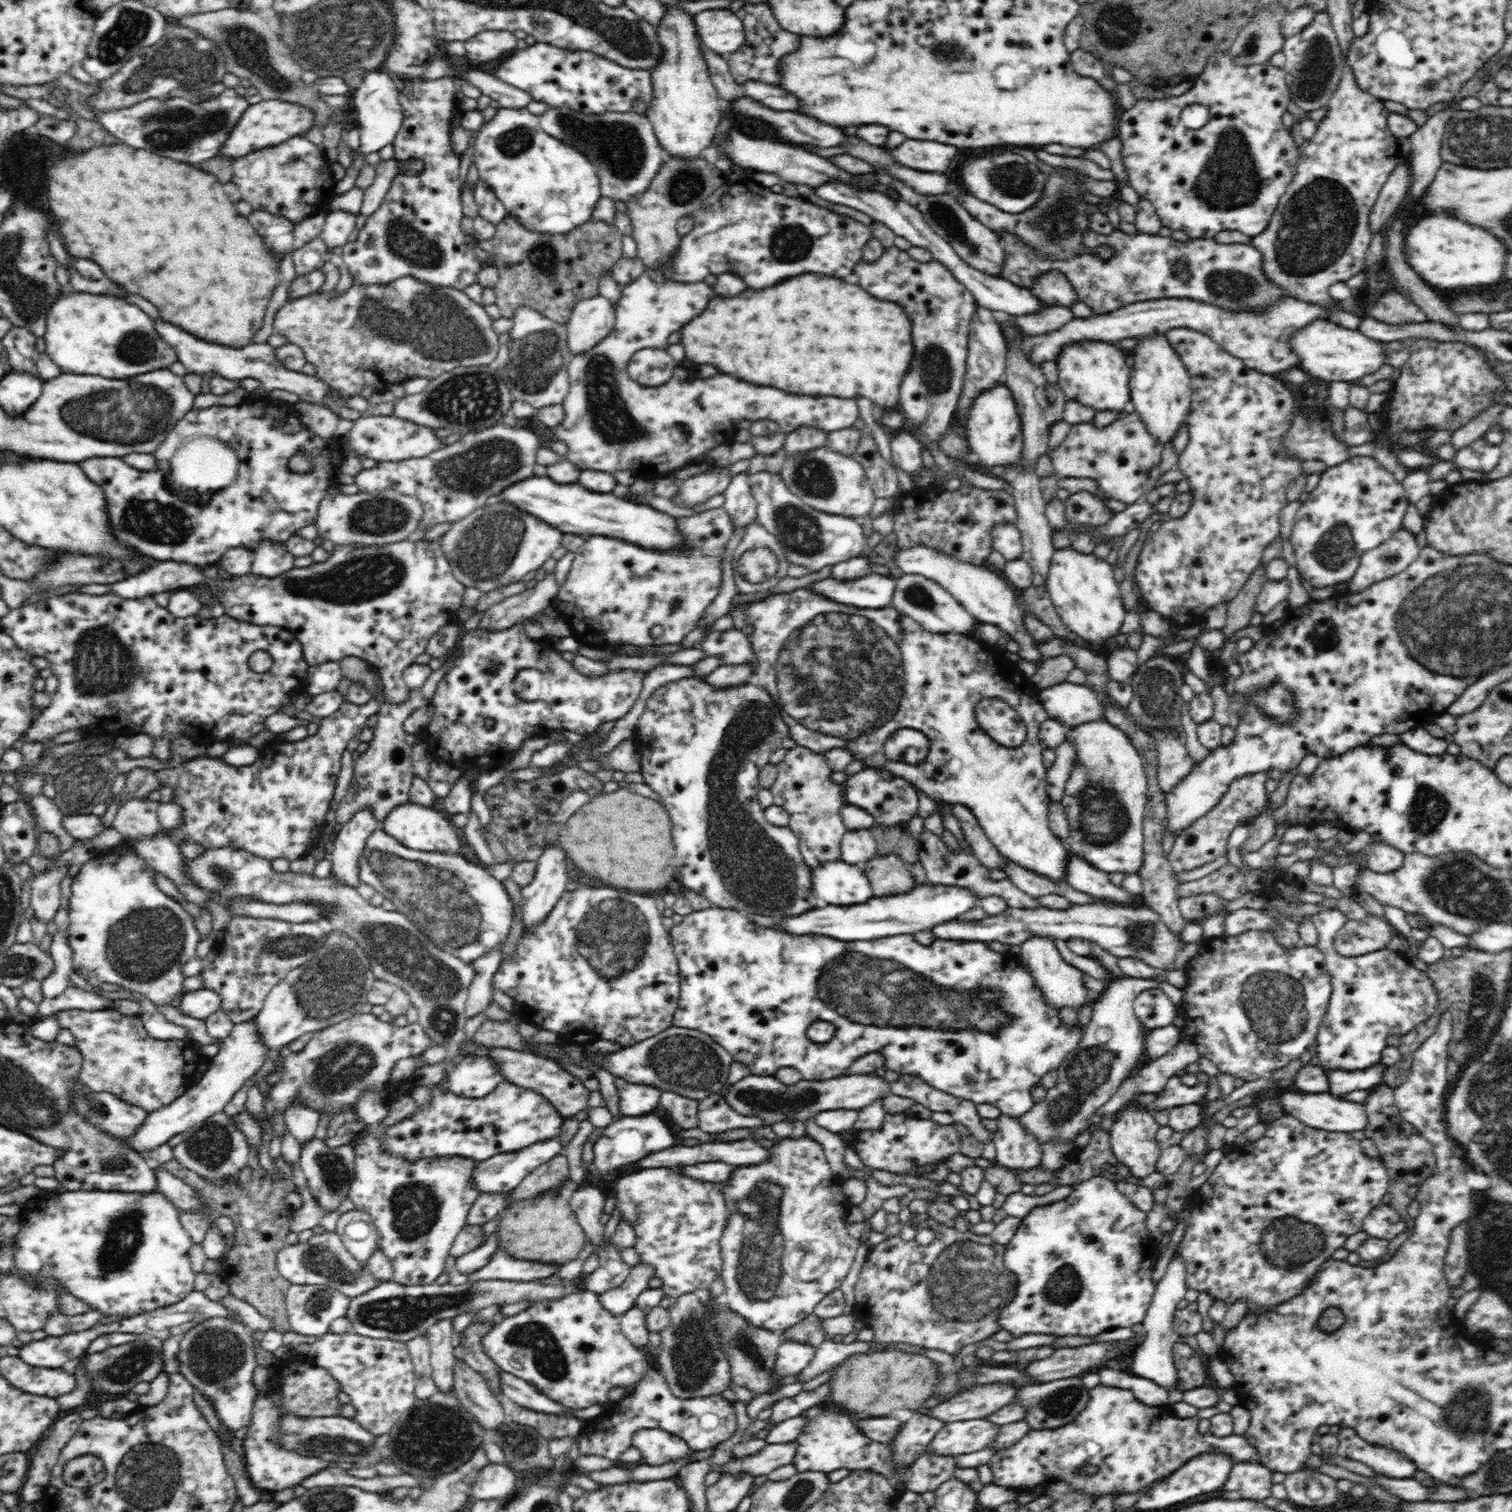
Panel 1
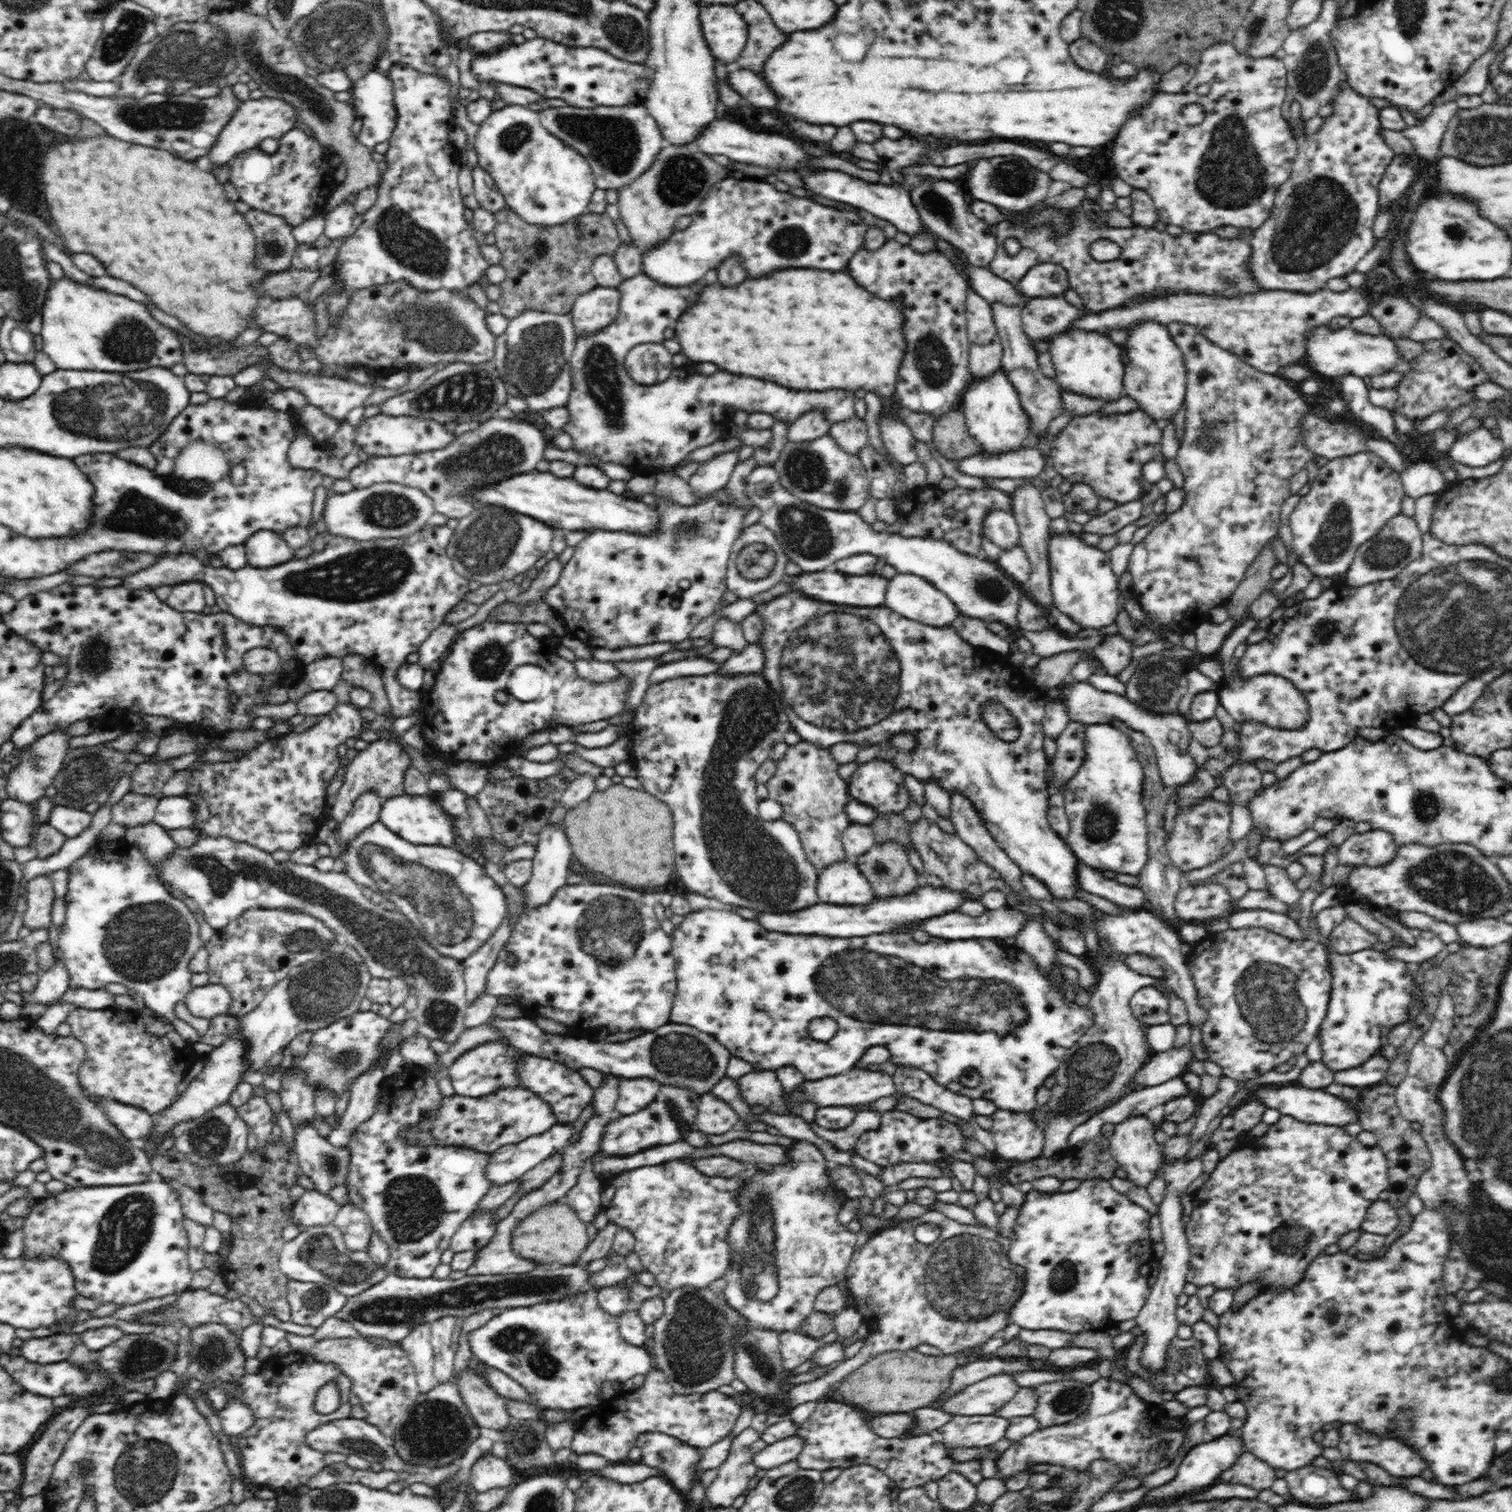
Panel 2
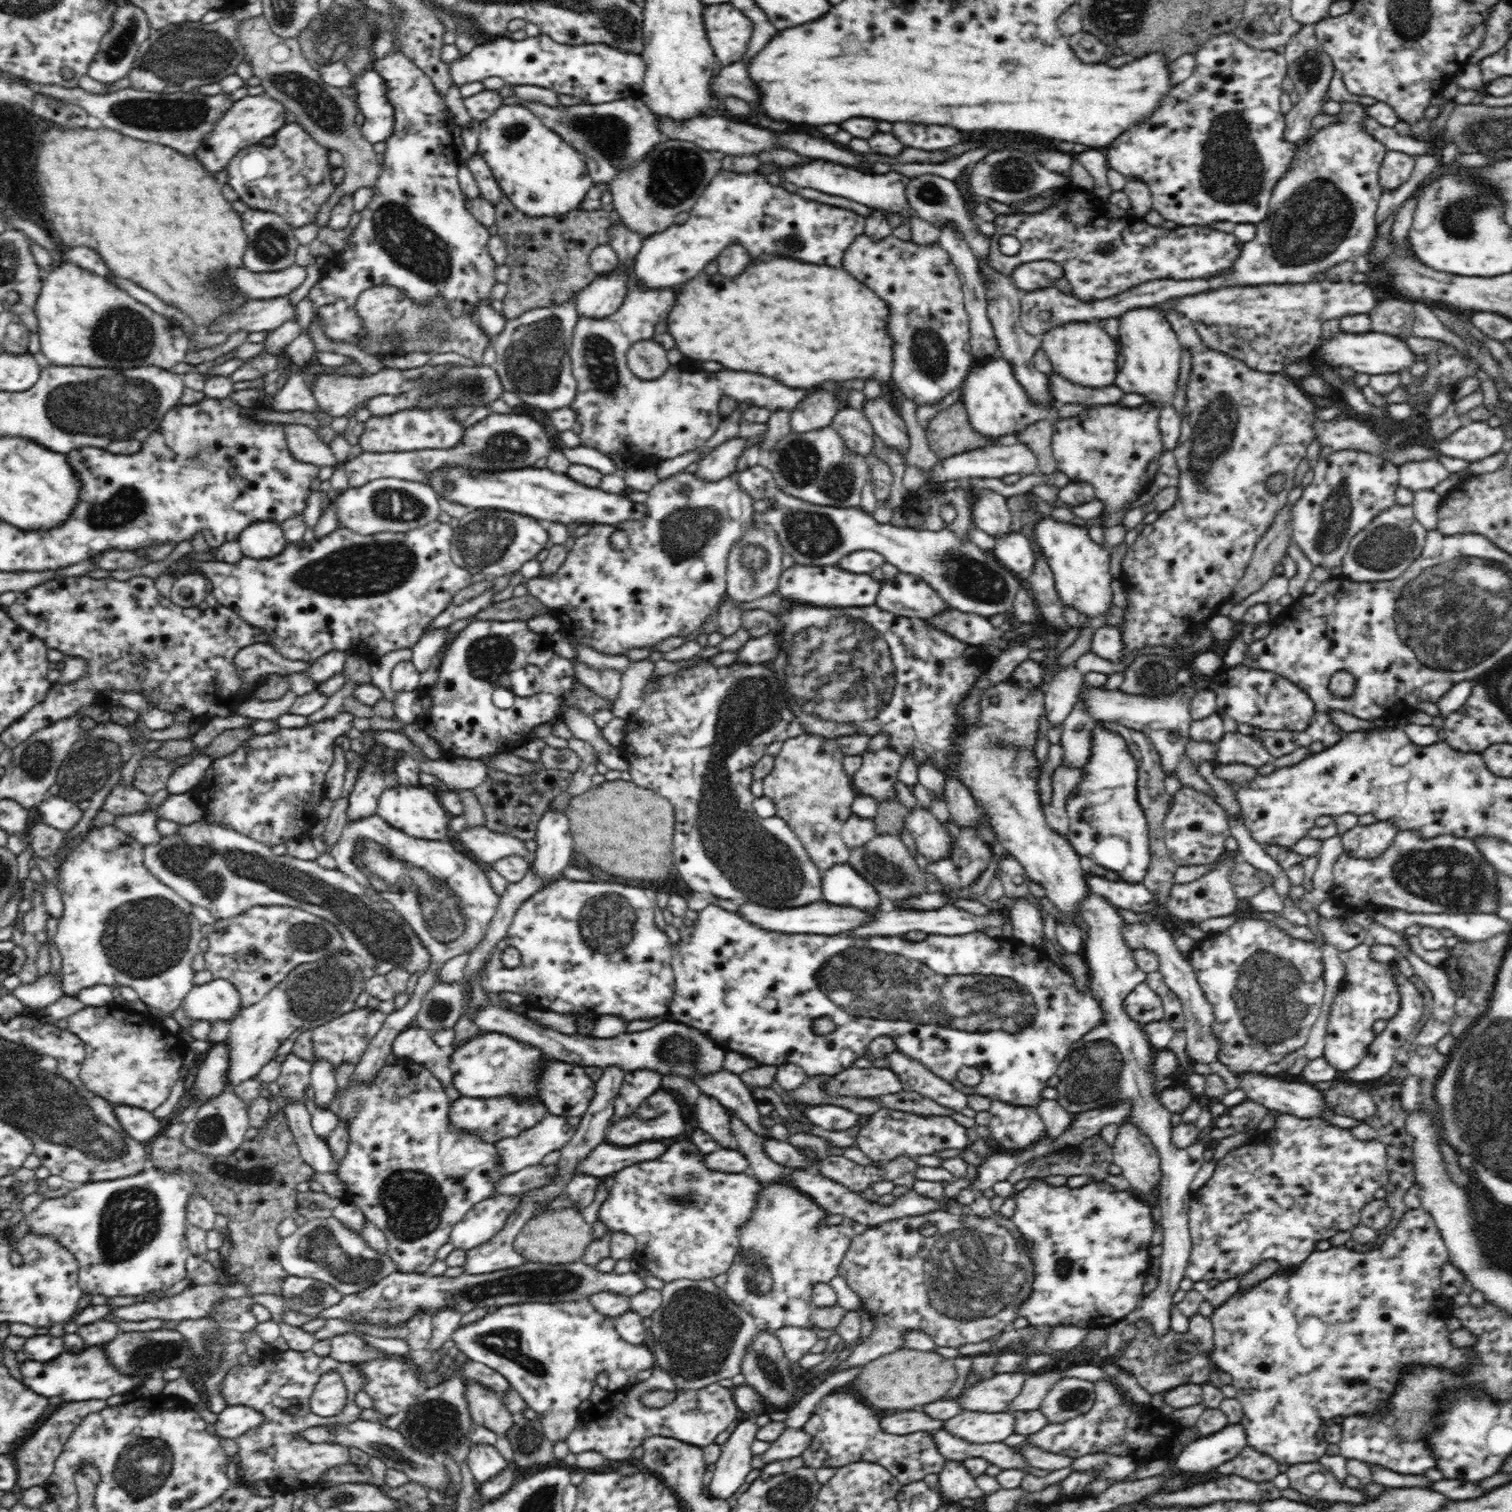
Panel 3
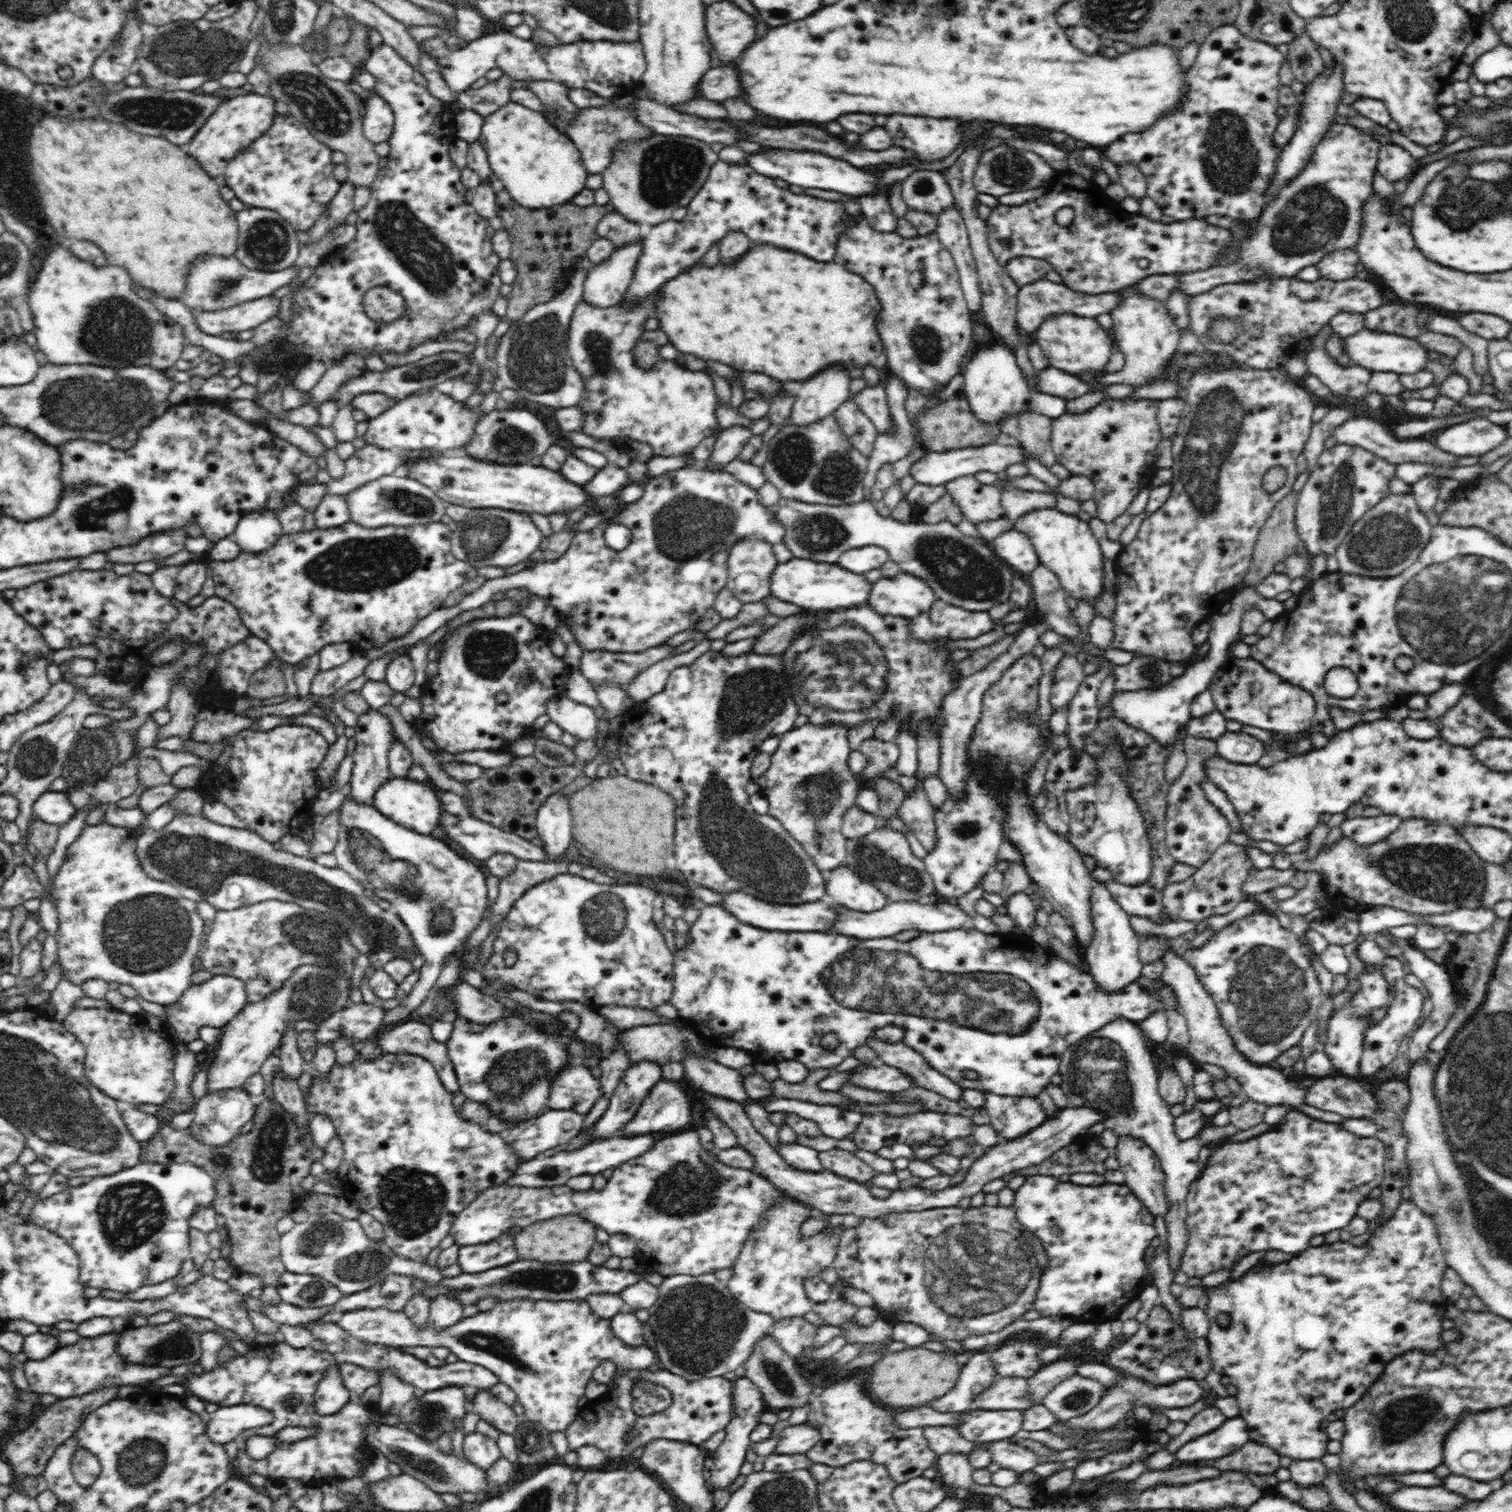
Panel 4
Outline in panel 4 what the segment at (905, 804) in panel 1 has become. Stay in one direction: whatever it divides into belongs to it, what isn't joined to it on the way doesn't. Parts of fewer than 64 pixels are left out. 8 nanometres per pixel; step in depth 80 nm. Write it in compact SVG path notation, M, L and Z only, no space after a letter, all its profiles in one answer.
M874 736L864 740L858 750L868 760L868 765L861 772L862 780L876 780L883 777L880 776L880 772L894 768L899 758L897 745L892 742L878 741Z

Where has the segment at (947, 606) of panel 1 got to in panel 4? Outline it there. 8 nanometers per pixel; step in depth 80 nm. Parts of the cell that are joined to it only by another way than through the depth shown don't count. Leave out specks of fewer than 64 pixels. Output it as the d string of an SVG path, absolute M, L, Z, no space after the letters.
M898 573L872 583L868 603L878 614L906 617L928 612L937 596L925 580L910 573Z

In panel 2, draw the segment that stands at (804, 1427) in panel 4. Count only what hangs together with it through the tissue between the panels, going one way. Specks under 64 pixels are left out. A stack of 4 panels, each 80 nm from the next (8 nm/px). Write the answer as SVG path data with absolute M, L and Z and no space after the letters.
M798 1436L784 1438L770 1444L764 1450L754 1454L752 1458L753 1465L758 1468L759 1473L763 1473L770 1468L776 1468L786 1462L794 1461L802 1448L804 1448L804 1439Z

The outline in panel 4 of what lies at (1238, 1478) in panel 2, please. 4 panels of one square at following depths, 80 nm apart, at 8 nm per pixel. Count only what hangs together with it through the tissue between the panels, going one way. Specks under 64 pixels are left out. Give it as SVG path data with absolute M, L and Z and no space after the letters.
M1248 1441L1240 1451L1224 1456L1212 1462L1218 1470L1238 1470L1238 1472L1252 1472L1252 1474L1275 1474L1280 1467L1280 1457L1268 1446Z

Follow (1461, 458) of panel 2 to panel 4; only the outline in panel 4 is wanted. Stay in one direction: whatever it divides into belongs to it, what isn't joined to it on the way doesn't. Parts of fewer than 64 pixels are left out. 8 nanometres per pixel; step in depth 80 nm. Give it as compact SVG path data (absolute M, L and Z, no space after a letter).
M1478 417L1468 422L1442 428L1435 432L1434 443L1444 452L1456 456L1482 456L1500 446L1507 438L1502 426Z

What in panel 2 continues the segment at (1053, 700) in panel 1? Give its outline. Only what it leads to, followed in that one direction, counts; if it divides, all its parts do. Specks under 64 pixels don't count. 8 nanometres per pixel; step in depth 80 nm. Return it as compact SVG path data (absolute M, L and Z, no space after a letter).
M1087 681L1063 683L1045 691L1045 695L1049 700L1055 698L1063 702L1071 722L1096 726L1097 724L1110 724L1114 719L1118 719L1132 730L1144 733L1154 748L1159 773L1168 790L1186 784L1195 777L1198 765L1188 753L1188 743L1191 738L1189 723L1178 710L1170 714L1154 714L1130 702L1125 696L1099 690Z

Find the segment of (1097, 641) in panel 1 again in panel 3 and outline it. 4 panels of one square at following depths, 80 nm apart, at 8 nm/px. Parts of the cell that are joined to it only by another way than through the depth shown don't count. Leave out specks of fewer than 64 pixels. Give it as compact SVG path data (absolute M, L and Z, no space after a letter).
M1044 516L1034 528L1036 543L1053 572L1055 589L1064 606L1072 606L1085 618L1104 617L1112 606L1109 551L1092 541L1088 529L1078 521L1064 523Z

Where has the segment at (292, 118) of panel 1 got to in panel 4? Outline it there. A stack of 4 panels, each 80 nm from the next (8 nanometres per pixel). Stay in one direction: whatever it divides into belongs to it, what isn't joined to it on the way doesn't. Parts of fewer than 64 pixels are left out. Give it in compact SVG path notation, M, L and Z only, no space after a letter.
M249 92L246 95L224 98L216 112L208 116L206 124L196 132L191 144L186 146L186 151L194 157L210 176L222 174L235 154L247 148L252 142L259 140L268 132L276 118L274 98Z

